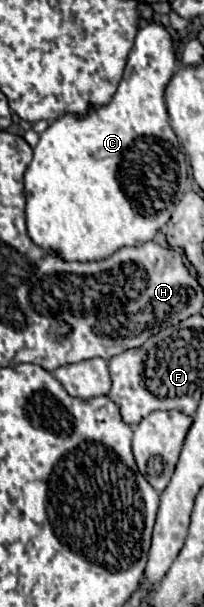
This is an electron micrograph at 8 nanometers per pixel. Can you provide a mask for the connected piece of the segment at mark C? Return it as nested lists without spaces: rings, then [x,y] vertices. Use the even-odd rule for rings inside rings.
[[[150,21],[144,29],[138,31],[138,35],[134,39],[134,45],[132,45],[130,55],[128,55],[124,77],[122,77],[116,93],[112,95],[112,99],[106,105],[102,105],[102,107],[90,105],[88,107],[88,113],[84,117],[78,117],[74,113],[66,113],[64,117],[60,117],[54,123],[50,123],[48,129],[40,135],[40,141],[34,147],[34,159],[32,159],[32,163],[30,163],[30,167],[28,167],[26,175],[24,175],[26,227],[28,227],[30,239],[36,245],[40,245],[42,249],[54,249],[54,251],[58,251],[58,255],[64,257],[66,261],[100,261],[104,257],[110,257],[116,249],[120,249],[124,245],[138,245],[138,243],[144,243],[144,241],[154,239],[154,235],[158,233],[158,229],[168,223],[174,207],[178,205],[178,201],[184,195],[186,185],[188,185],[186,157],[180,151],[180,143],[178,143],[176,133],[168,125],[168,111],[166,111],[166,105],[164,105],[164,85],[168,85],[168,81],[170,81],[170,77],[172,77],[174,71],[176,71],[174,41],[172,41],[170,33],[162,25]]]

